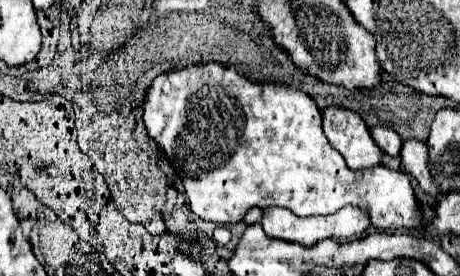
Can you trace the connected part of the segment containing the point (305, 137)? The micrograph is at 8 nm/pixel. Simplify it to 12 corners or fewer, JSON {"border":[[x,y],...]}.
{"border":[[211,62],[143,110],[203,220],[253,206],[425,226],[409,176],[349,170],[305,92]]}

